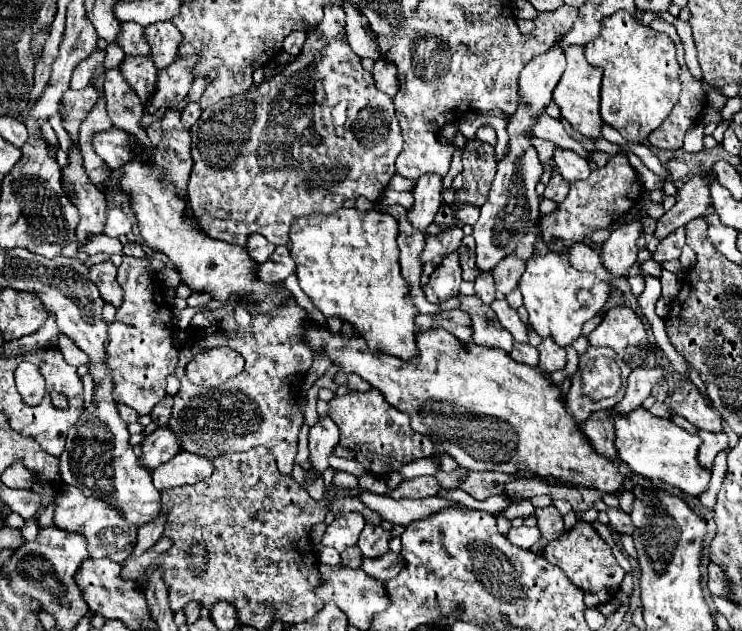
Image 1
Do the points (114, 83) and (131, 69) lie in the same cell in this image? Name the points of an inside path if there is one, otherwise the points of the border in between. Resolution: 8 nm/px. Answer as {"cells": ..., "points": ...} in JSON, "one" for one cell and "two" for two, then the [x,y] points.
{"cells":"two","points":[[119,68],[124,79],[130,84],[134,93],[138,95],[144,107]]}

